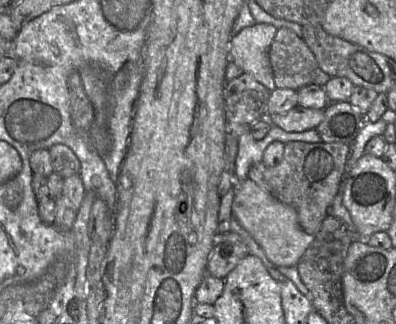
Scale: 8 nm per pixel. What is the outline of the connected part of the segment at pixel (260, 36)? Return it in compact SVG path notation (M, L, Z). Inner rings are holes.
M255 23L230 39L230 59L269 91L277 89L268 56L276 33L277 28L271 24Z

